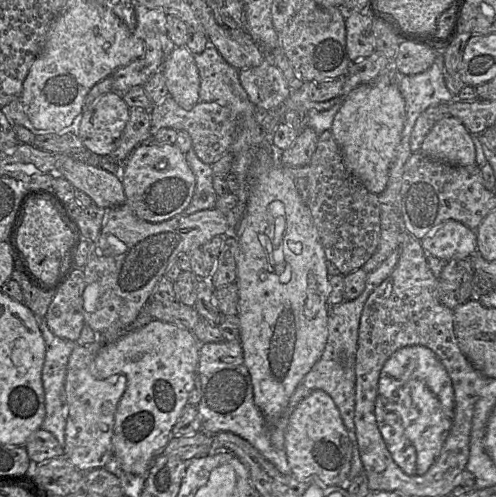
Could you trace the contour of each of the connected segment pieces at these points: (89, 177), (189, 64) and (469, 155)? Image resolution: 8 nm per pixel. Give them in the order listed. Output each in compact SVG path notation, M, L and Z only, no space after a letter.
M68 154L61 155L55 169L58 175L87 194L100 208L112 209L126 203L121 179L107 170L78 162Z
M186 46L176 47L163 62L169 96L185 110L199 103L200 77L194 55Z
M456 118L435 123L421 146L428 157L455 166L472 166L476 161L471 133Z

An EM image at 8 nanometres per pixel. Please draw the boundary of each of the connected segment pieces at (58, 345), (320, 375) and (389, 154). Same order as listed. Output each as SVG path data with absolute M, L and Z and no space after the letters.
M45 318L39 322L39 328L43 336L46 353L42 369L42 382L45 397L45 418L41 428L51 432L59 444L64 447L65 445L65 429L66 420L68 417L68 405L66 403L65 380L67 375L67 367L70 355L77 345L88 345L98 340L98 334L88 325L84 324L80 337L77 341L72 341L56 336L49 328Z
M400 247L395 250L376 270L368 274L366 287L363 293L355 300L345 300L342 303L331 306L328 316L328 339L324 351L311 370L304 376L302 383L309 389L322 390L334 401L340 412L342 421L348 431L352 443L352 461L349 472L349 480L354 479L364 468L360 456L355 426L355 390L356 372L355 362L358 350L359 325L364 305L372 292L394 271L400 257Z
M370 83L355 88L335 115L331 131L346 166L369 192L377 196L386 189L389 169L401 142L405 116L405 101L397 84L377 86Z

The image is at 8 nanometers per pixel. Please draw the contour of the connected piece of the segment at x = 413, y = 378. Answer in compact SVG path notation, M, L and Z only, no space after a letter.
M423 345L398 349L384 364L375 416L395 463L408 475L423 475L439 457L454 417L452 381L436 354Z

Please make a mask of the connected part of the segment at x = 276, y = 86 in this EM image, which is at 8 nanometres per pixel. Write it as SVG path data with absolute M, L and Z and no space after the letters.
M271 59L258 67L239 70L239 81L249 100L260 111L278 108L291 94L285 77Z

